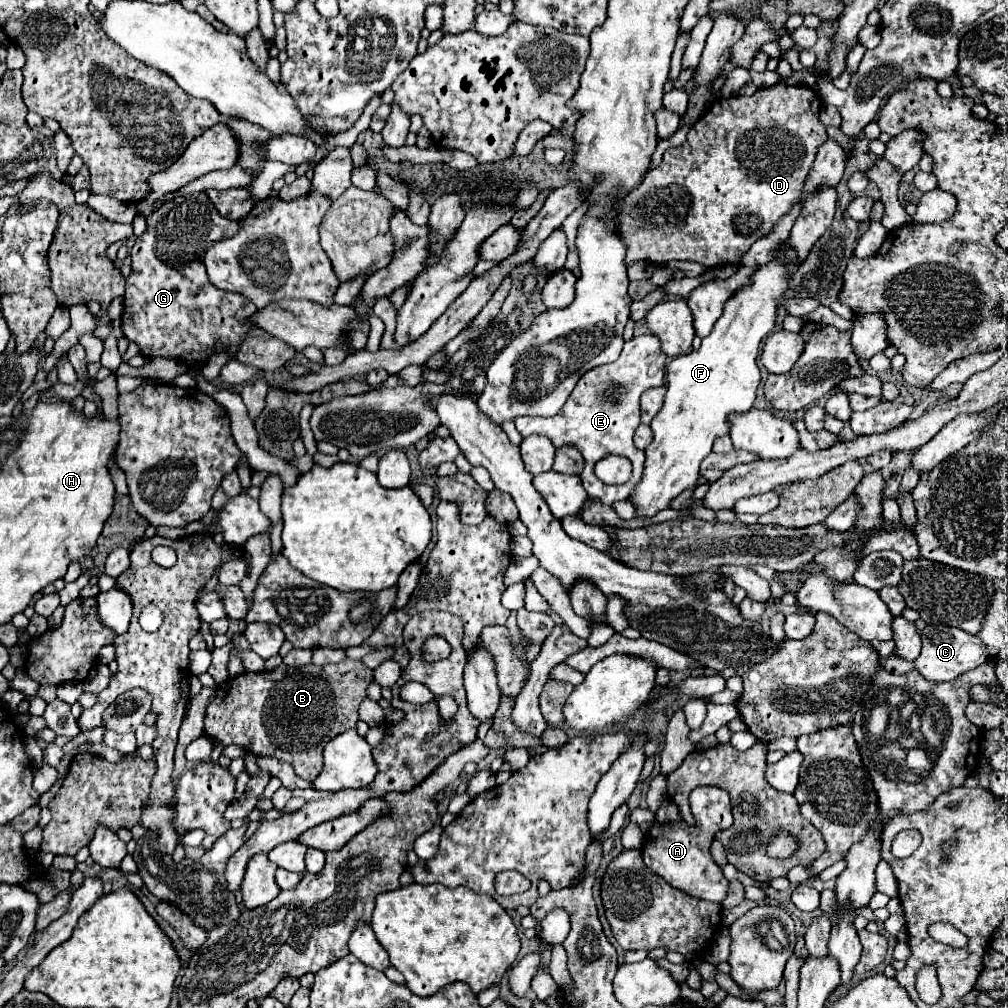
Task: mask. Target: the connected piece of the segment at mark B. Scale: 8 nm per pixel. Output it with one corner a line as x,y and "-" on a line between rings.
345,659
341,661
341,683
333,683
333,679
337,679
337,675
325,675
323,667
313,663
303,667
279,665
273,671
261,673
241,673
215,689
205,711
205,735
221,745
239,745
257,757
275,757
291,763
301,779
313,781
323,769
323,749
327,741
357,725
357,709
367,699
365,689
369,689
369,681
373,681
373,671
357,659

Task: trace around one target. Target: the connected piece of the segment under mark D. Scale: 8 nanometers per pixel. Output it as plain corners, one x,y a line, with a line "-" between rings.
773,85
773,87
765,87
765,89
757,89
751,97
745,95
737,95
737,97
729,97
729,99
717,99
711,103
711,107
705,111
705,117
701,117
701,121
697,121
697,125
693,125
693,129
689,129
687,133
687,141
681,147
671,147
663,153
663,161
659,167
655,167
653,171
649,171
643,179
643,183
633,189
623,205
621,205
621,213
619,213
619,231
627,241
627,259
625,263
631,265
633,261
653,261
655,265
663,265
671,259
677,261
693,261
693,263
701,263
701,265
725,265
735,263
741,253
745,253
757,239
761,239
763,235
771,233
775,223
789,213
789,209
793,209
793,205
799,201
801,197
801,189
805,185
805,177
809,175
809,169
815,161
817,155
817,147
827,139
827,131
825,125
819,121
819,111
821,111
821,99
817,97
817,93
809,87
801,87
801,85

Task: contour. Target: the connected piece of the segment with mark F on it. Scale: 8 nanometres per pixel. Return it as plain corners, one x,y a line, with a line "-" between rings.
787,243
777,245
773,251
773,259
759,267
749,279
751,285
743,285
743,289
737,289
729,301
725,301
723,315
713,325
713,331
703,337
701,347
691,351
689,355
675,357
667,367
667,395
663,411
655,415
651,421
653,429
653,443
645,449
647,461
643,479
637,485
637,489
631,493
633,503
637,505
637,515
653,517
657,511
667,509
669,501
677,497
681,491
695,487
695,481
699,477
699,465
701,461
713,451
713,443
717,437
729,435
729,415
733,413
747,413
755,401
755,391
759,385
759,367
757,367
757,353
761,339
775,327
777,319
777,305
779,297
785,295
789,289
791,277
799,269
799,257

